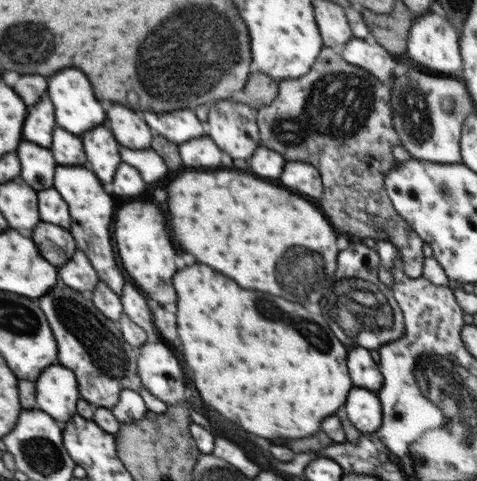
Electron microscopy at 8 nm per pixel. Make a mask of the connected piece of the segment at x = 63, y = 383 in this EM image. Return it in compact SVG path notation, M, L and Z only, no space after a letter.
M54 364L36 381L38 408L48 412L64 425L76 415L78 401L78 379L70 368Z

